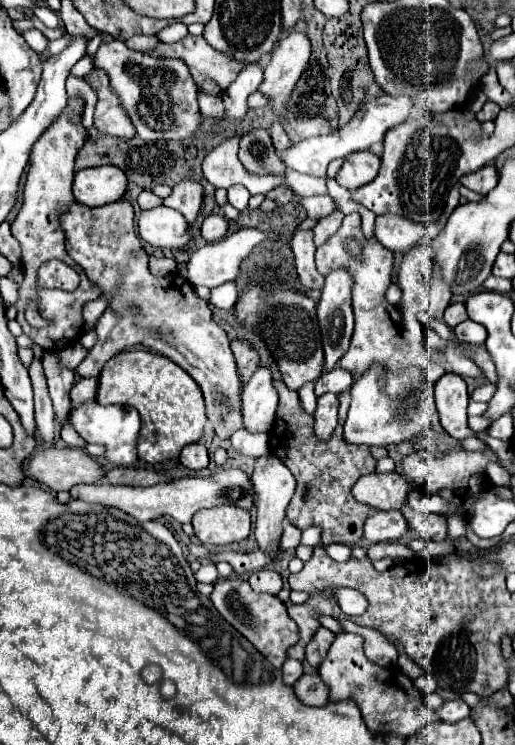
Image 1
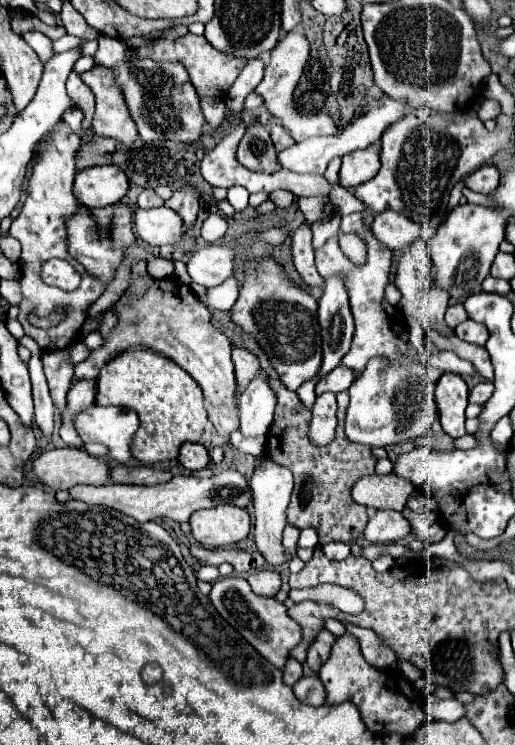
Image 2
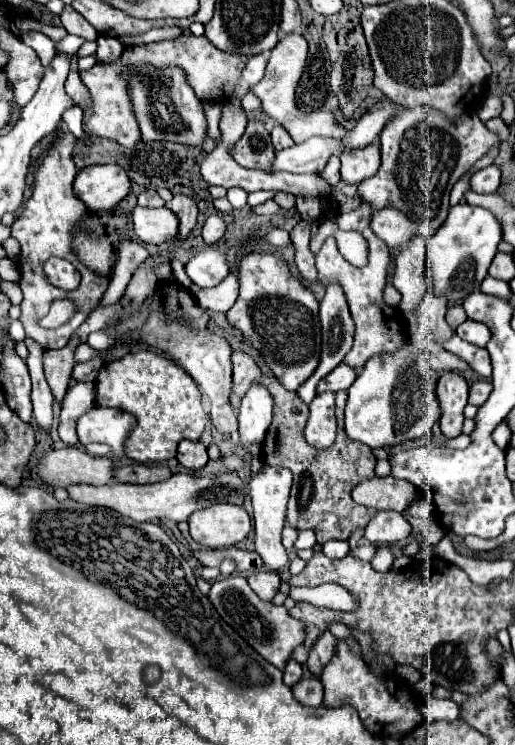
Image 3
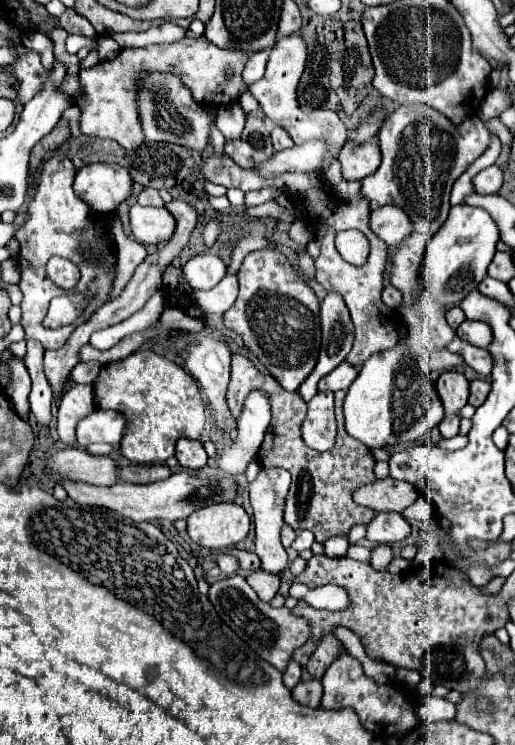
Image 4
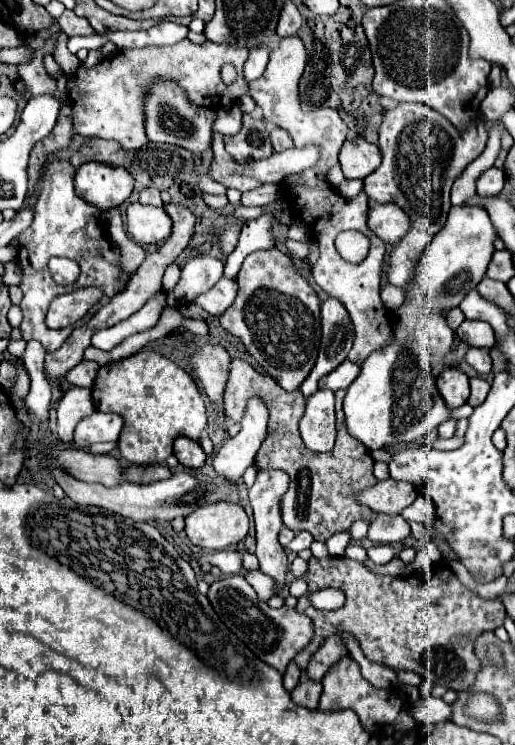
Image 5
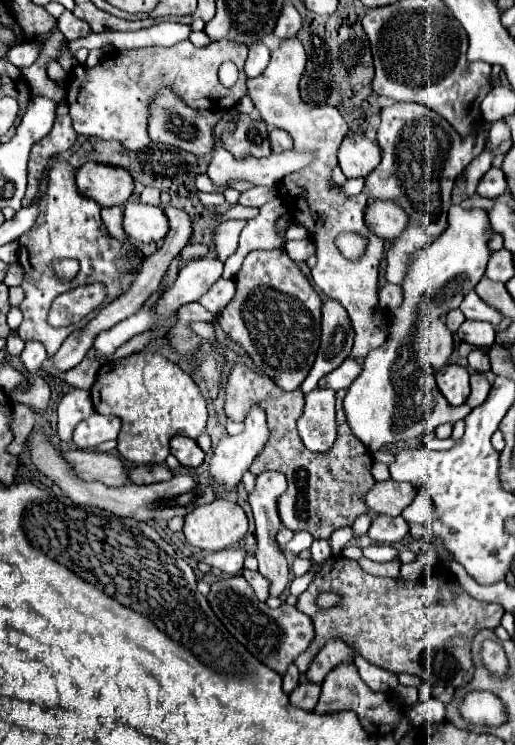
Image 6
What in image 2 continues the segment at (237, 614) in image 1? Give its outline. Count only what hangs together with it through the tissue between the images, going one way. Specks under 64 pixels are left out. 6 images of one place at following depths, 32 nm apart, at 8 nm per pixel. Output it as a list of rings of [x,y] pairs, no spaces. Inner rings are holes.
[[[228,576],[222,580],[216,580],[212,590],[210,590],[210,600],[218,614],[232,626],[236,628],[244,640],[248,640],[270,664],[276,668],[284,668],[290,650],[300,644],[302,640],[302,628],[296,620],[292,620],[286,614],[286,606],[276,602],[274,598],[262,598],[252,592],[250,584],[240,578],[240,576]]]

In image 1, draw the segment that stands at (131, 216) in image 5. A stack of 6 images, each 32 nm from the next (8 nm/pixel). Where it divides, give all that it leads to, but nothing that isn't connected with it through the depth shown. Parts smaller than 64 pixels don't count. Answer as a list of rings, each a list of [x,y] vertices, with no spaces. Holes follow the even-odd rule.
[[[158,206],[152,210],[142,210],[136,218],[138,224],[138,236],[156,248],[180,248],[184,246],[190,236],[188,236],[188,224],[180,212]]]

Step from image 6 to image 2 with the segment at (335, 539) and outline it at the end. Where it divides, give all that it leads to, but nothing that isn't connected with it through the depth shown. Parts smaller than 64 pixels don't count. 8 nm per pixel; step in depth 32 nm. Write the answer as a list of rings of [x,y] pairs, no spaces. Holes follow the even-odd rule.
[[[328,542],[322,546],[322,550],[330,560],[344,560],[350,556],[350,544],[346,542]]]

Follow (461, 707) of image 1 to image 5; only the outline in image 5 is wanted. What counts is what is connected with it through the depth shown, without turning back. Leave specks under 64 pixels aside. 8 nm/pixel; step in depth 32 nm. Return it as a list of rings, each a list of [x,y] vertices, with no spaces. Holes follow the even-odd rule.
[[[428,696],[426,700],[420,700],[410,714],[416,718],[416,722],[420,724],[436,724],[436,722],[444,722],[450,720],[450,704],[446,704],[440,698],[432,698]]]

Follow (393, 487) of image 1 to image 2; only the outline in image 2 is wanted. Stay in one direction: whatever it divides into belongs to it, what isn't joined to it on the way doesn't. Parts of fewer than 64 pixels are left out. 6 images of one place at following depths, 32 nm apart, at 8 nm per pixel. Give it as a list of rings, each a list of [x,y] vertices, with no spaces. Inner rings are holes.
[[[372,474],[356,482],[356,486],[352,488],[352,498],[354,502],[368,508],[402,512],[412,492],[414,486],[408,480],[398,478],[396,474],[388,474],[388,476]]]

